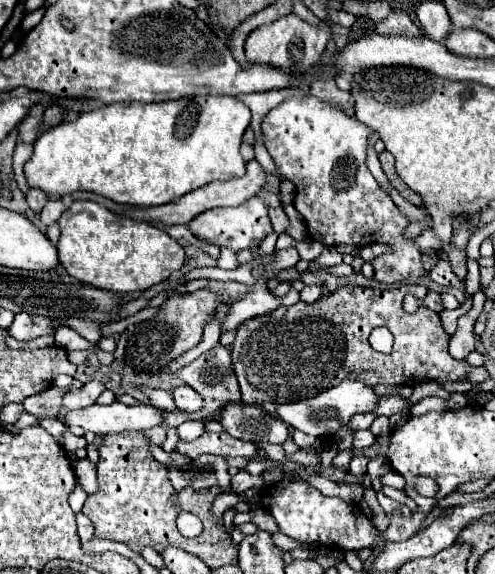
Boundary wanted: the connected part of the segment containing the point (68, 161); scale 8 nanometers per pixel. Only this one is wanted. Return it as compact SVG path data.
M206 95L206 97L182 97L176 101L160 101L160 103L110 103L110 105L102 105L100 109L88 111L78 115L78 119L74 121L66 121L60 123L56 127L50 127L46 131L42 131L34 143L34 155L30 157L30 161L24 165L24 173L28 179L30 187L38 187L42 189L46 195L50 197L64 197L70 195L74 191L94 191L102 197L108 197L116 203L128 203L128 205L138 205L138 207L150 207L150 205L164 205L172 199L178 199L182 195L186 195L188 191L194 191L198 187L204 187L212 181L226 181L226 179L234 179L234 177L242 177L246 171L246 163L240 155L240 143L242 143L242 135L250 125L250 109L232 95Z

